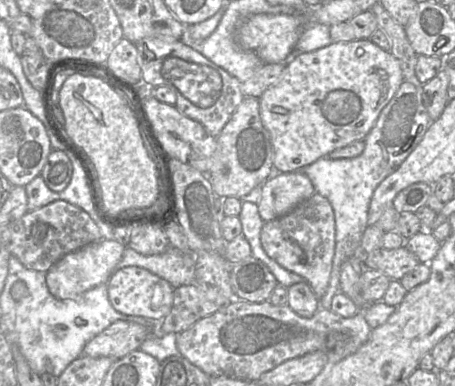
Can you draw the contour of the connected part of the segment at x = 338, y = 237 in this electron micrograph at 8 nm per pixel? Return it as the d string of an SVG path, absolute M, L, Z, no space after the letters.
M403 81L364 138L365 148L360 155L341 159L323 157L299 170L309 177L315 192L328 199L334 212L335 253L330 281L327 291L319 299L319 309L330 309L333 297L340 291L341 266L360 245L368 226L368 209L374 190L414 150L432 122L423 105L422 85Z

